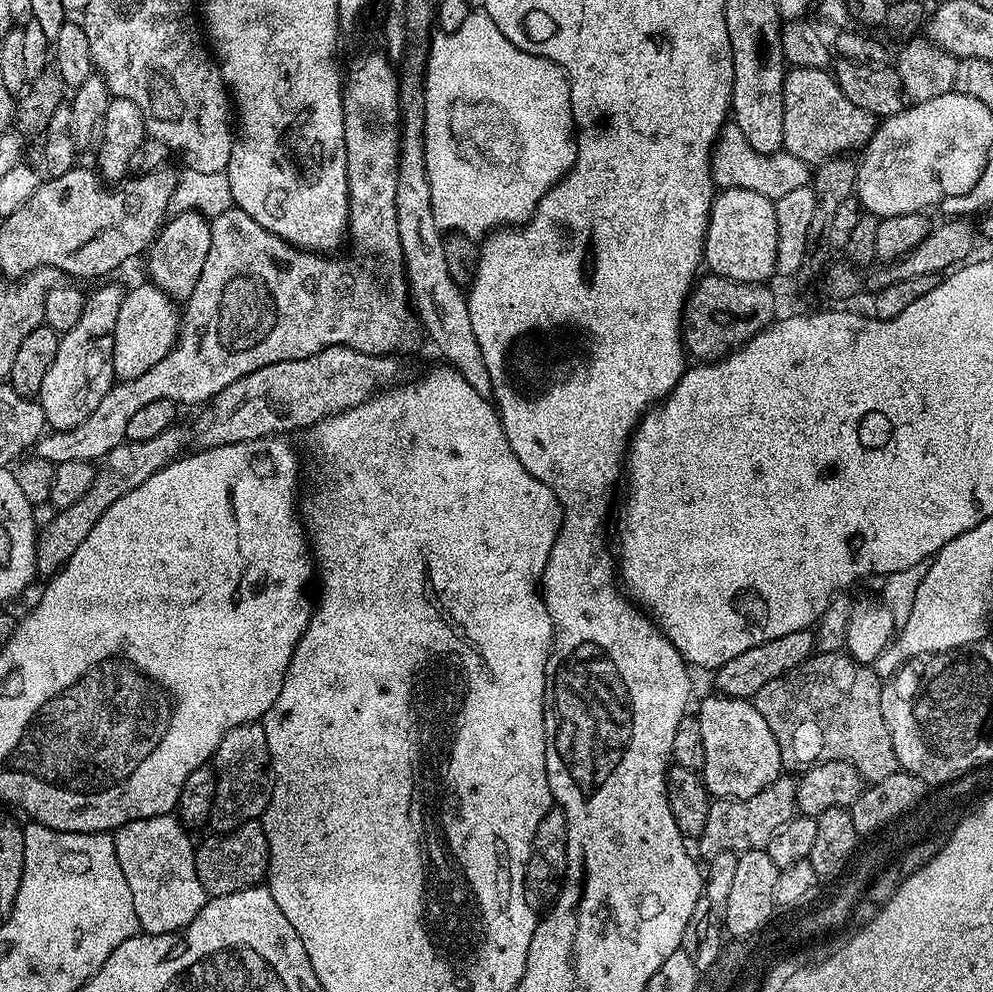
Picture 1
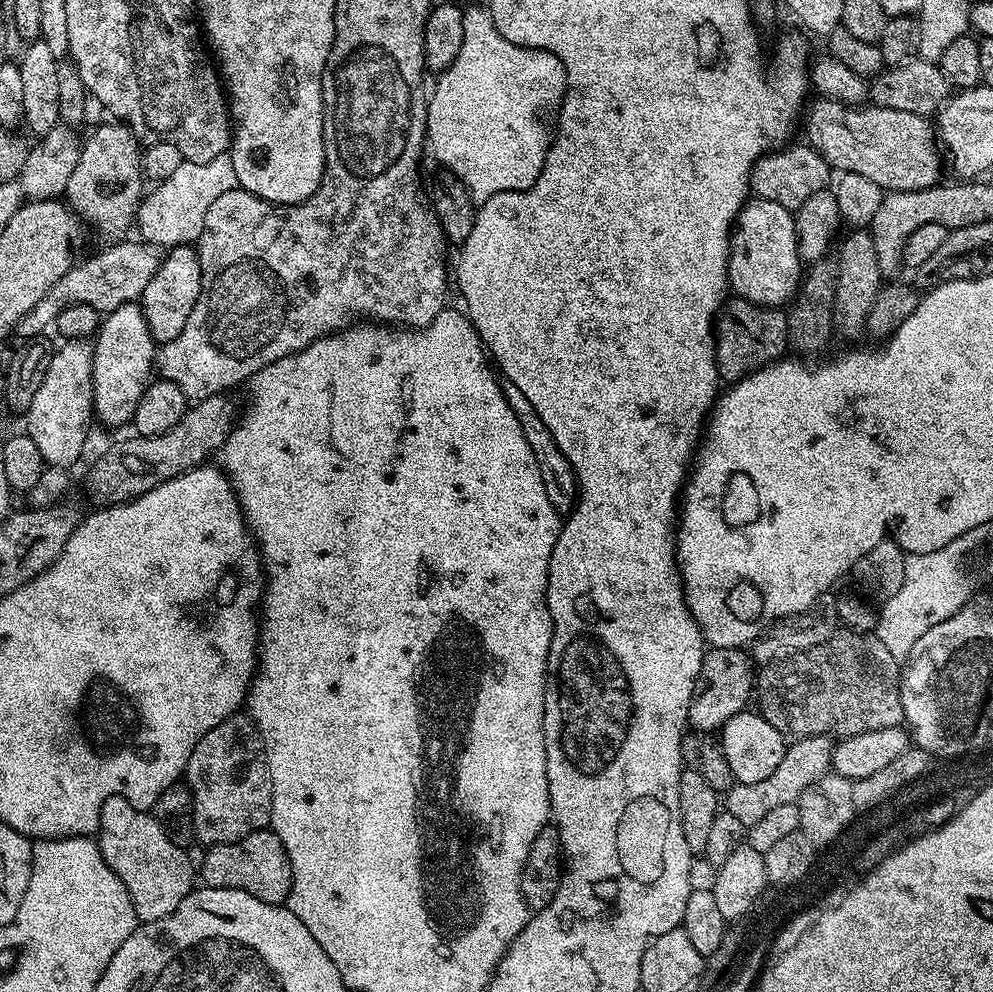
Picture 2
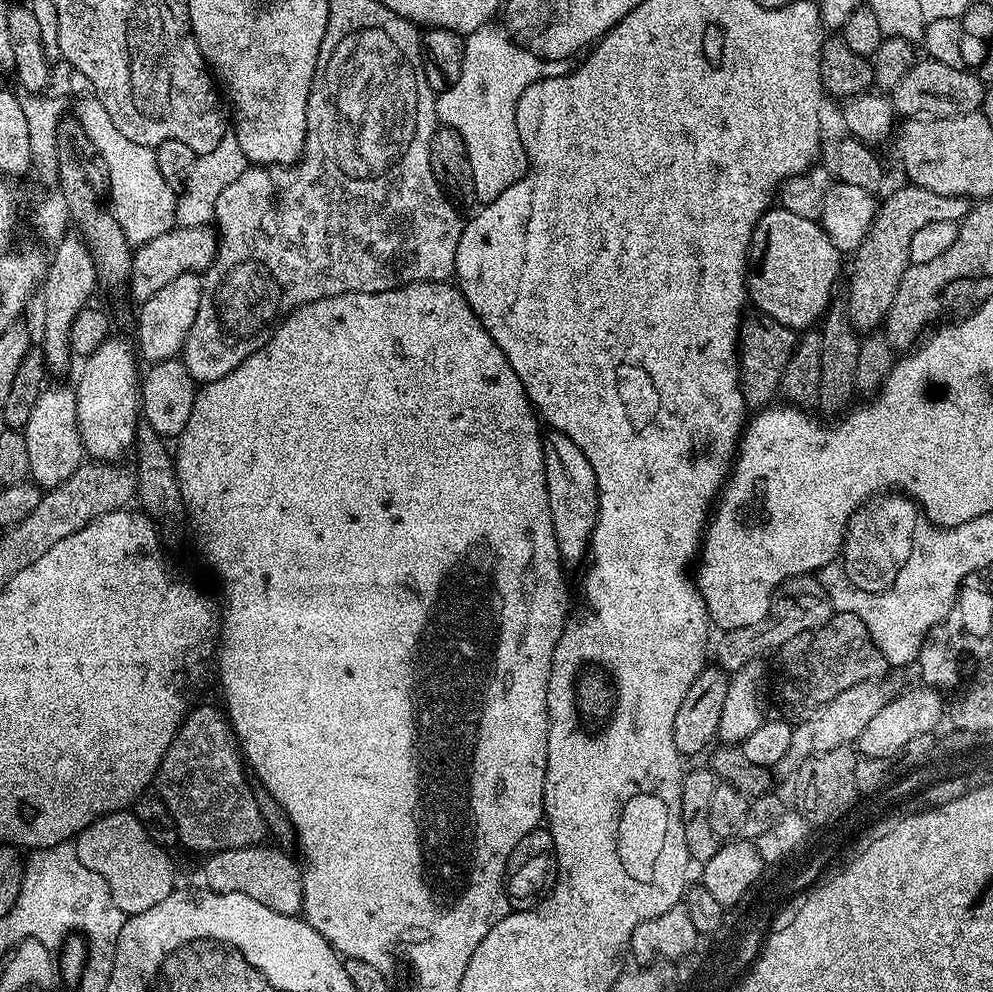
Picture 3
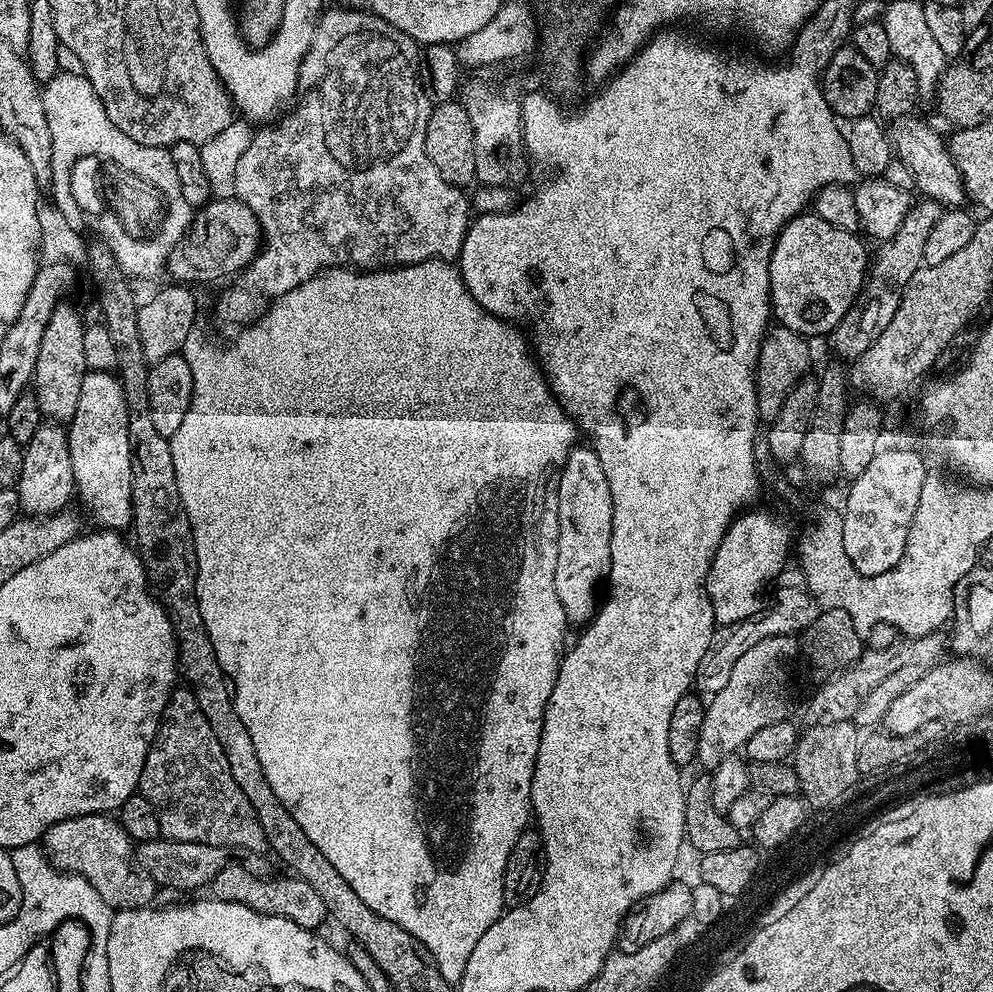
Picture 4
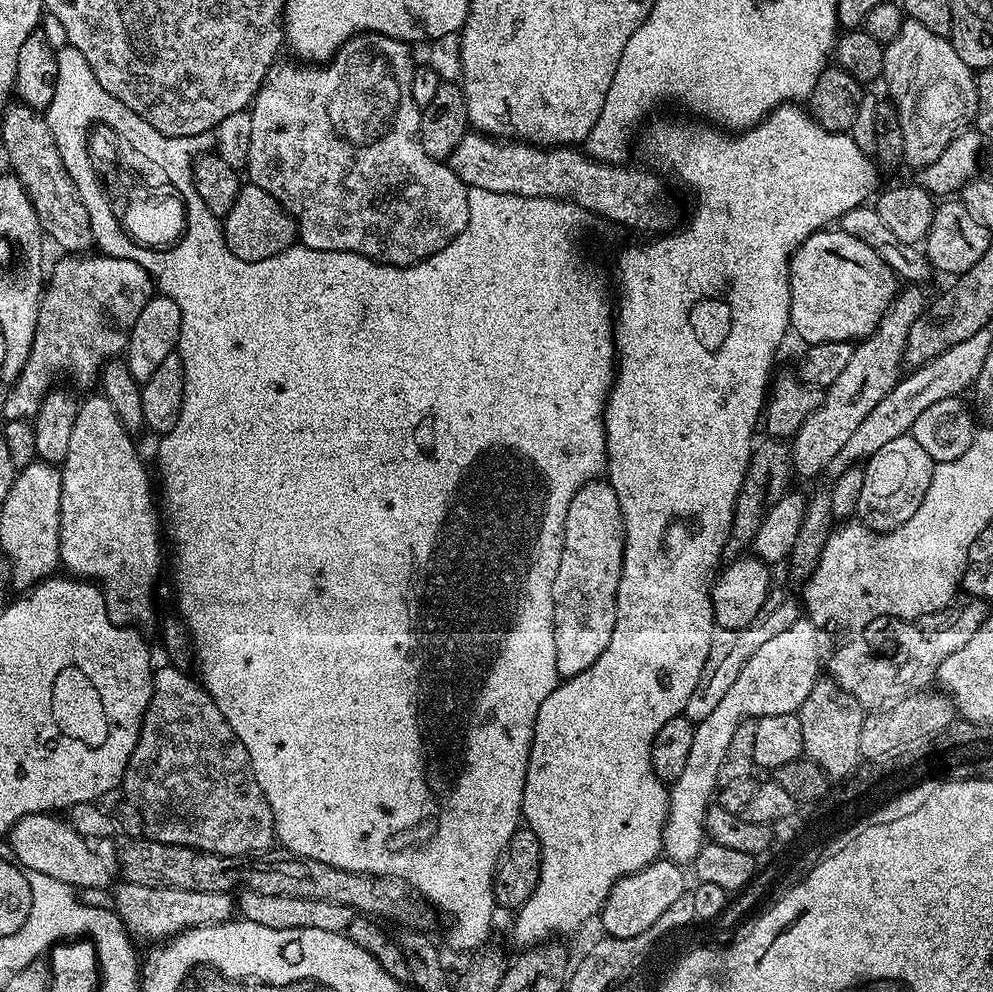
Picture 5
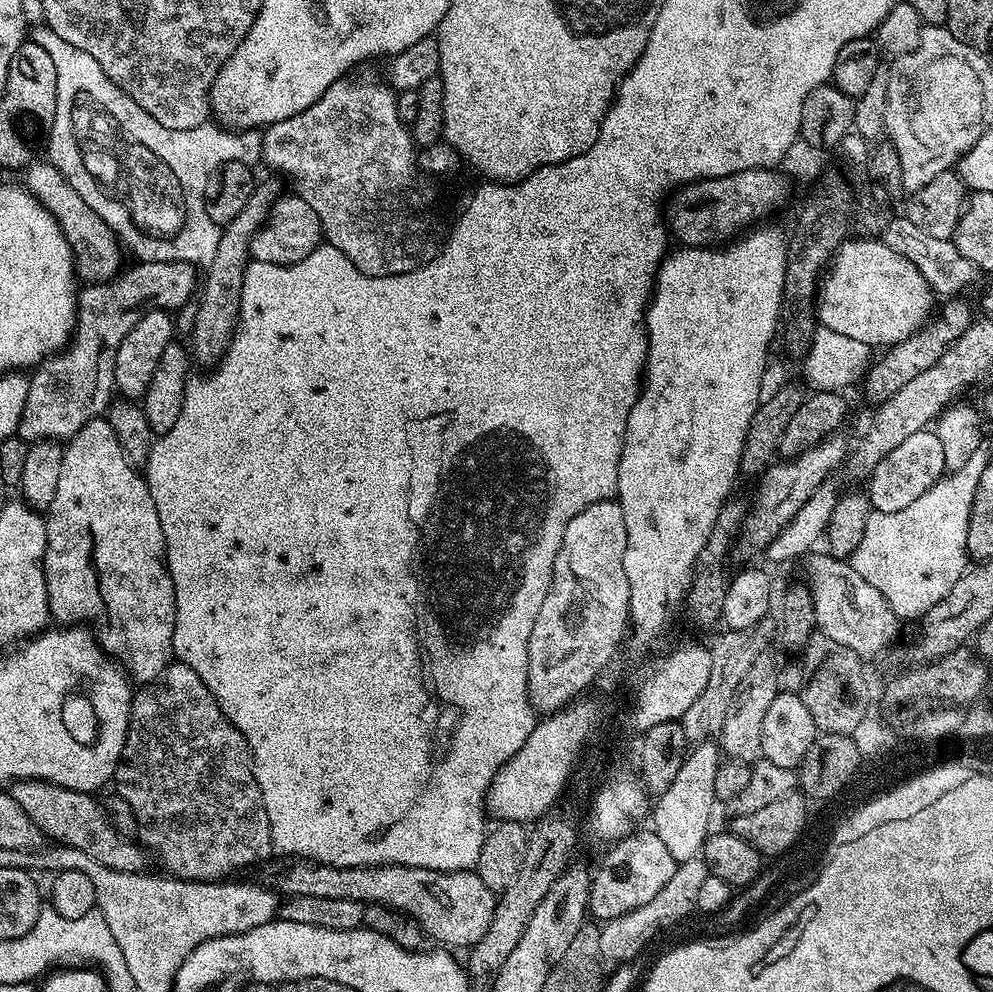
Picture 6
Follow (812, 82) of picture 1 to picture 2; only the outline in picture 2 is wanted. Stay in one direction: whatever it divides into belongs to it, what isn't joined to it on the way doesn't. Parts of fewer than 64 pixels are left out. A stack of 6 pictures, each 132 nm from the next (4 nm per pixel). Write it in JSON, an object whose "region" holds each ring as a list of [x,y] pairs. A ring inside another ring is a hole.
{"region":[[[816,98],[811,104],[812,101],[806,108],[807,143],[837,173],[860,174],[888,192],[912,192],[937,187],[941,179],[942,152],[931,119],[906,110],[853,106],[827,98]]]}

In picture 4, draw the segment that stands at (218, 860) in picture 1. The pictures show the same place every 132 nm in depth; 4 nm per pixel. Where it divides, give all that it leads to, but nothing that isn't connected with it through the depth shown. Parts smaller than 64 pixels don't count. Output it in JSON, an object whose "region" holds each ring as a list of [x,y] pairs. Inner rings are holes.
{"region":[[[230,862],[222,870],[218,870],[218,874],[212,880],[210,896],[213,900],[241,904],[258,914],[270,914],[278,918],[286,918],[290,922],[309,930],[319,929],[316,927],[323,920],[329,919],[326,902],[322,902],[322,898],[318,898],[318,890],[314,890],[314,886],[310,886],[310,882],[300,879],[299,876],[283,875],[276,874],[271,878],[256,876],[243,863]]]}

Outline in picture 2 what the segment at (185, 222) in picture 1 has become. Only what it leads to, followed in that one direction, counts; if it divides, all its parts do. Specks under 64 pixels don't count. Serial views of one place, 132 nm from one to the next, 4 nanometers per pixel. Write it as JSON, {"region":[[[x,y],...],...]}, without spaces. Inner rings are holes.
{"region":[[[169,247],[166,255],[161,259],[160,269],[150,278],[150,286],[140,295],[138,301],[146,318],[146,326],[150,330],[157,345],[163,346],[178,338],[186,321],[190,319],[190,310],[198,302],[200,293],[200,253],[195,247]]]}

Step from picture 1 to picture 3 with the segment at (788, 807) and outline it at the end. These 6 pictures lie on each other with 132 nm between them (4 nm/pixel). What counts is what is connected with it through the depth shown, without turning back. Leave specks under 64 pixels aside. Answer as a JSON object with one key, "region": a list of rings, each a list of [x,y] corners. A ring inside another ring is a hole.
{"region":[[[874,680],[858,682],[854,686],[850,686],[850,690],[842,690],[842,694],[838,694],[838,698],[823,705],[815,714],[809,715],[812,716],[809,720],[802,721],[800,725],[797,723],[792,729],[790,750],[786,750],[784,757],[775,764],[775,771],[792,774],[811,756],[834,750],[849,742],[855,742],[862,734],[862,730],[866,730],[870,718],[874,718],[874,714],[878,714],[878,710],[882,710],[882,706],[886,706],[894,695],[894,689],[884,683],[877,683]]]}

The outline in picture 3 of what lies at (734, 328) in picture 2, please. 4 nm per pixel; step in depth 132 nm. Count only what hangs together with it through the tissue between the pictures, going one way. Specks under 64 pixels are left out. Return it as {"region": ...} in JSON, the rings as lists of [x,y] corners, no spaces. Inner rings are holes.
{"region":[[[763,314],[745,315],[740,322],[740,339],[738,355],[740,357],[740,389],[744,395],[744,403],[749,409],[759,410],[771,405],[777,399],[783,371],[790,362],[792,352],[796,348],[798,336],[795,331],[782,322]]]}

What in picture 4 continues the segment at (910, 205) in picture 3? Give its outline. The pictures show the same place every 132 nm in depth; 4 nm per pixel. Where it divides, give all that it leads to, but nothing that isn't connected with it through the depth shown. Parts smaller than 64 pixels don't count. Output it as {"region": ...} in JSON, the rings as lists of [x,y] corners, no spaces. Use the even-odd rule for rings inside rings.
{"region":[[[920,198],[912,205],[912,209],[906,214],[902,226],[888,240],[879,245],[880,249],[874,252],[868,266],[868,275],[864,277],[864,285],[860,288],[859,298],[850,306],[850,310],[838,322],[833,332],[828,333],[826,343],[832,347],[833,357],[844,362],[854,362],[882,335],[886,325],[894,318],[898,310],[898,302],[902,298],[904,288],[910,282],[910,278],[924,264],[924,251],[926,250],[926,238],[938,222],[942,206],[936,200]]]}

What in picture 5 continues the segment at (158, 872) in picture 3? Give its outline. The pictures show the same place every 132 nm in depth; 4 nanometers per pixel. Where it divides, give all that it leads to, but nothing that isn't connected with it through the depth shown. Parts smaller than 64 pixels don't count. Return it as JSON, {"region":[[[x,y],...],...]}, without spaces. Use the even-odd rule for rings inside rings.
{"region":[[[39,812],[22,817],[8,833],[6,843],[12,847],[11,855],[21,868],[50,874],[50,878],[58,878],[58,882],[71,884],[77,890],[92,887],[107,889],[113,883],[107,862],[92,849],[95,847],[85,837],[78,835],[67,819],[59,815]]]}

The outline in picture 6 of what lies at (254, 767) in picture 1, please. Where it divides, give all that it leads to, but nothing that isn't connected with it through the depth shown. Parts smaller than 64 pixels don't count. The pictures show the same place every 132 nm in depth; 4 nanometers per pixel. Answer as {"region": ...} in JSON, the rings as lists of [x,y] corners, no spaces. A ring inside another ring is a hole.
{"region":[[[173,662],[159,680],[141,688],[132,698],[126,742],[114,777],[115,791],[134,810],[139,843],[164,863],[165,873],[178,880],[220,882],[251,864],[271,861],[272,831],[252,772],[252,754],[244,735],[222,714],[206,682],[190,666]]]}

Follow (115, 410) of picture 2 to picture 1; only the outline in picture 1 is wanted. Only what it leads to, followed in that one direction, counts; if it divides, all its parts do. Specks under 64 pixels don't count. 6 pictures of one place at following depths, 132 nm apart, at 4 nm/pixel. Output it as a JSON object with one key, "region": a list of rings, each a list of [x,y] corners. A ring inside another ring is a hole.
{"region":[[[151,282],[143,283],[125,291],[122,310],[118,310],[118,322],[114,322],[112,375],[117,381],[137,380],[146,374],[150,366],[162,362],[162,358],[176,347],[176,338],[180,334],[181,317],[172,297]]]}

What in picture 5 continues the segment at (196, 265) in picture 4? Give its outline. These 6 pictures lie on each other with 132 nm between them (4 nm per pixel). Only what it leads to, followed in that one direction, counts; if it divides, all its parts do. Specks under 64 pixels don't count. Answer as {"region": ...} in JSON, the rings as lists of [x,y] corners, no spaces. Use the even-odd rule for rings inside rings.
{"region":[[[251,182],[241,187],[234,206],[228,215],[223,217],[222,227],[228,249],[246,262],[262,262],[262,258],[270,258],[274,254],[284,252],[298,240],[295,220],[274,197],[266,194],[266,190]]]}

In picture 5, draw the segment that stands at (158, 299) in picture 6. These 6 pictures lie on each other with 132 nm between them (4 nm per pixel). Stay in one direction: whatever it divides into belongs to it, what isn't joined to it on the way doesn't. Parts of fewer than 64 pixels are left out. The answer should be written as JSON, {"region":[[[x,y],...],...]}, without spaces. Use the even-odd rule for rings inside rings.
{"region":[[[64,254],[59,258],[53,268],[46,276],[46,287],[44,294],[40,298],[40,309],[38,310],[38,322],[36,323],[36,329],[34,330],[34,342],[30,346],[30,358],[26,362],[26,366],[22,366],[22,374],[18,374],[18,378],[7,389],[8,393],[4,396],[4,414],[2,414],[4,420],[26,420],[31,421],[38,414],[38,406],[42,406],[44,401],[44,395],[50,391],[53,391],[56,379],[65,372],[68,376],[73,376],[76,380],[93,380],[95,381],[100,375],[100,369],[104,367],[106,361],[109,358],[116,358],[121,355],[127,349],[128,339],[130,334],[134,330],[134,322],[138,322],[138,314],[142,314],[142,306],[146,306],[146,302],[151,300],[154,295],[154,281],[151,276],[148,275],[142,266],[138,266],[133,260],[127,260],[126,258],[114,258],[113,256],[105,256],[103,254]]]}

